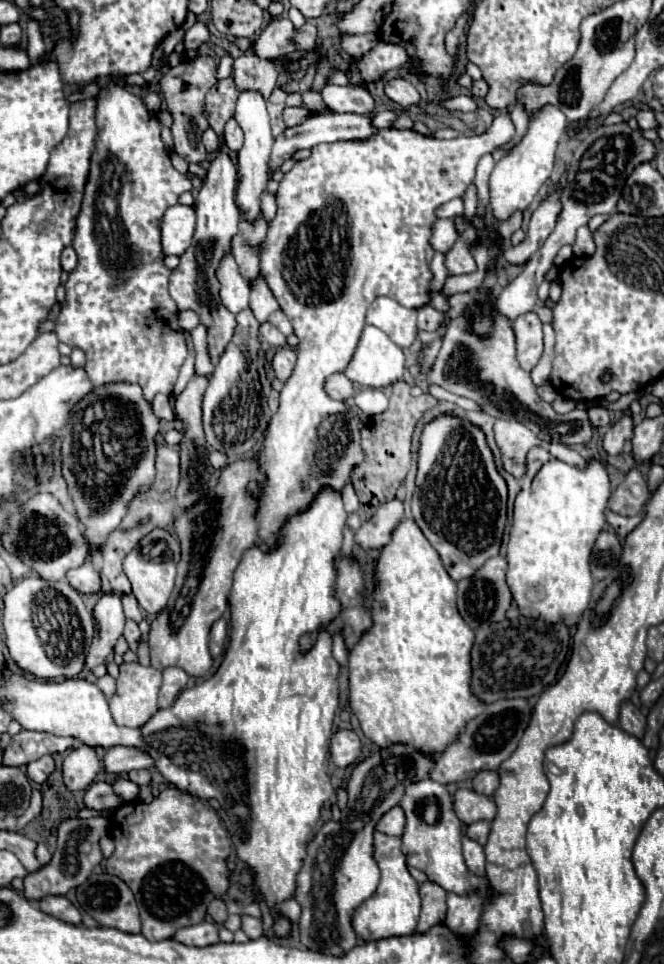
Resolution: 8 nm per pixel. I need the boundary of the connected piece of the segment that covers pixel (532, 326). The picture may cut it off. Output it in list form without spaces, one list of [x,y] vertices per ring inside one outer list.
[[[535,312],[521,314],[513,322],[517,338],[517,360],[521,368],[533,370],[543,352],[543,323]]]

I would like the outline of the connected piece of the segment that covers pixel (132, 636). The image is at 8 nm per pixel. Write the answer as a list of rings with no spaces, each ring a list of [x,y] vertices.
[[[127,620],[127,622],[125,622],[125,632],[123,632],[123,636],[125,636],[125,640],[129,642],[129,646],[133,648],[133,646],[139,642],[139,638],[141,638],[141,632],[139,632],[139,628],[137,628],[137,622]]]

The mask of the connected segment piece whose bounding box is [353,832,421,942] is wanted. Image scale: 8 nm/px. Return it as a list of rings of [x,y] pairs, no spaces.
[[[375,832],[375,852],[373,852],[377,866],[381,870],[381,880],[371,898],[367,898],[353,914],[353,930],[365,942],[391,938],[391,936],[407,936],[415,932],[417,916],[419,916],[419,884],[407,870],[405,856],[401,852],[401,838],[387,836]]]

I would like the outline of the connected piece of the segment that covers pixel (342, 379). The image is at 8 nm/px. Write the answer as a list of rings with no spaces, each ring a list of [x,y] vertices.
[[[345,374],[329,376],[325,382],[325,390],[333,400],[349,400],[355,394],[355,386]]]

